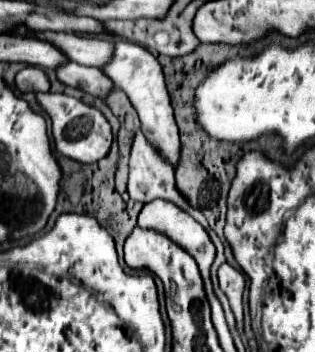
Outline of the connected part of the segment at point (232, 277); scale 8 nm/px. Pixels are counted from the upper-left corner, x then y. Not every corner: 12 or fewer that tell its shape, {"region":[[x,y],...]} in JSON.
{"region":[[230,263],[218,269],[222,291],[230,299],[238,329],[244,315],[246,279]]}

